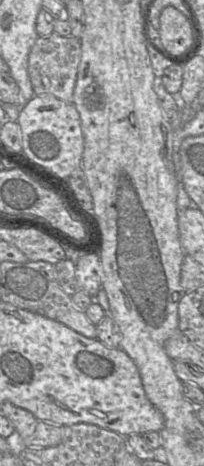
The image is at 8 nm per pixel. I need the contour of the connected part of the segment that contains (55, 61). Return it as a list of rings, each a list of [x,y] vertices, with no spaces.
[[[53,33],[47,37],[39,36],[28,57],[28,74],[35,95],[53,95],[64,102],[72,103],[81,53],[81,42],[72,35],[63,37]]]

